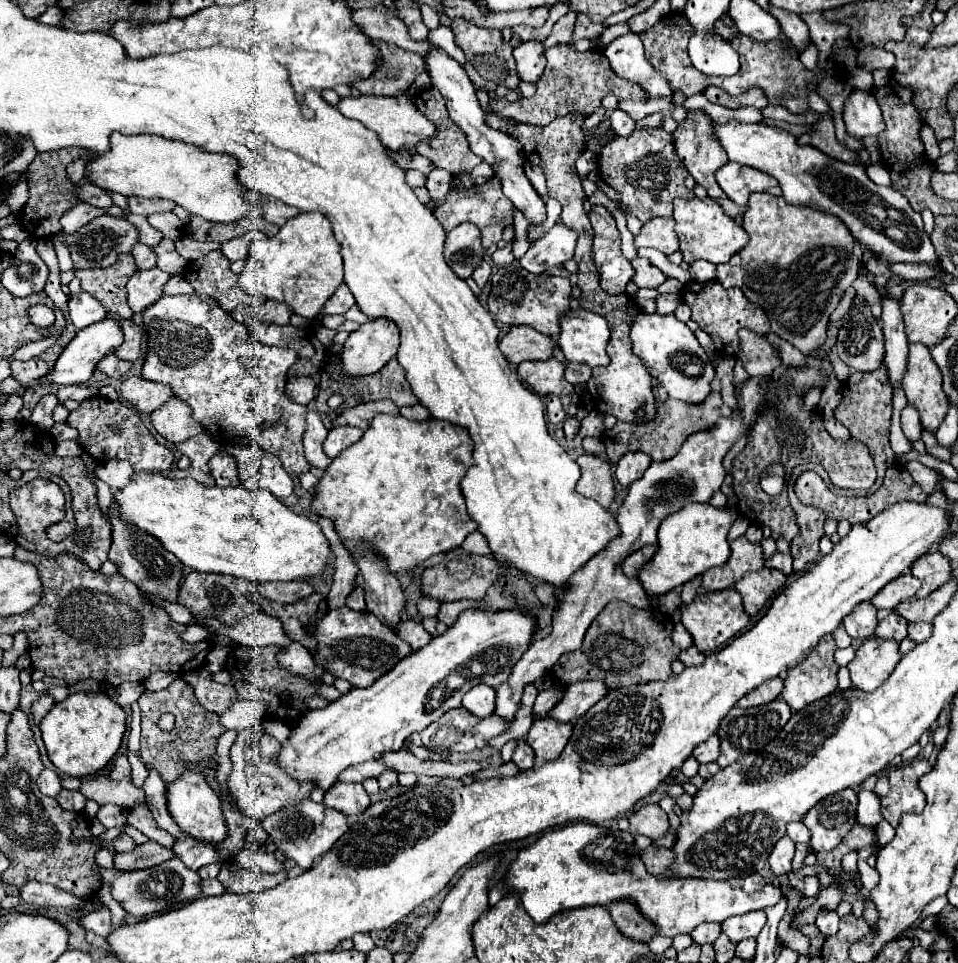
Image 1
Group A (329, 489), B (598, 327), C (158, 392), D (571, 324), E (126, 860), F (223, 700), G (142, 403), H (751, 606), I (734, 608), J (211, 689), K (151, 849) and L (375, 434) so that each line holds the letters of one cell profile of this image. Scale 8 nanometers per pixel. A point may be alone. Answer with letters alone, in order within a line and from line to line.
A L
B D
C G
E K
F J
H
I

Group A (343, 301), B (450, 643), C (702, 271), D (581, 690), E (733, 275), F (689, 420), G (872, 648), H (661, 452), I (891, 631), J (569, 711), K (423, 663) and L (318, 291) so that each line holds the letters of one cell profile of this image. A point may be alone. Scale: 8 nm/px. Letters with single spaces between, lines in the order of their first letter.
A
B K
C
D J
E
F H
G
I
L

